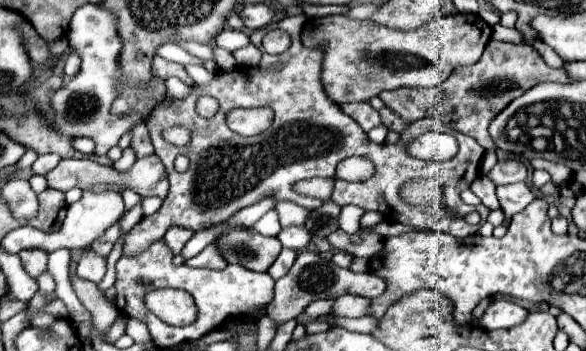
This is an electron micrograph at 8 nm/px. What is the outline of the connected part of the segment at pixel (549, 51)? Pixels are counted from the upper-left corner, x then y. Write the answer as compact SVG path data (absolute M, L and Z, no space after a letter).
M530 42L530 46L536 46L536 50L544 56L544 62L548 64L548 66L554 66L554 68L562 68L566 62L558 56L558 52L554 50L554 48L550 48L548 44L544 44L544 42Z

